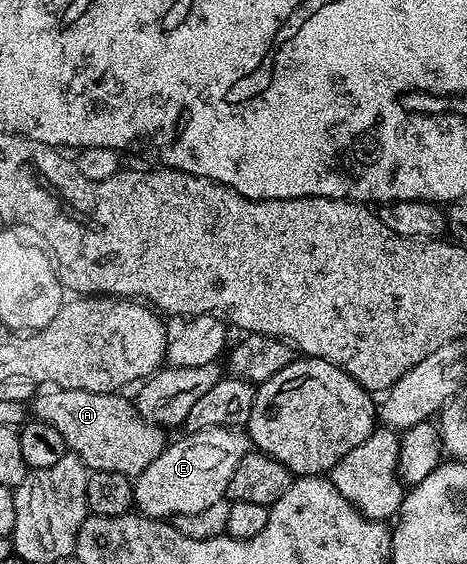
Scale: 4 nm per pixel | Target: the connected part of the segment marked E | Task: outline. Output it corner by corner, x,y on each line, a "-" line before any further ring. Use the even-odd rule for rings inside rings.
210,427
184,434
184,439
168,442
147,469
134,476
134,506
149,519
170,520
176,515
201,513
213,501
224,498
227,486
249,450
246,430

